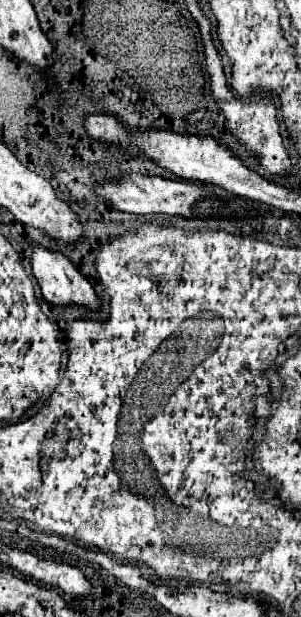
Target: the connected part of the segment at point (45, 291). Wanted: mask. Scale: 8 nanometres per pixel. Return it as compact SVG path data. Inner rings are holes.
M37 246L31 258L31 266L45 302L53 306L77 304L89 310L101 308L101 300L97 298L89 280L81 276L63 254Z

